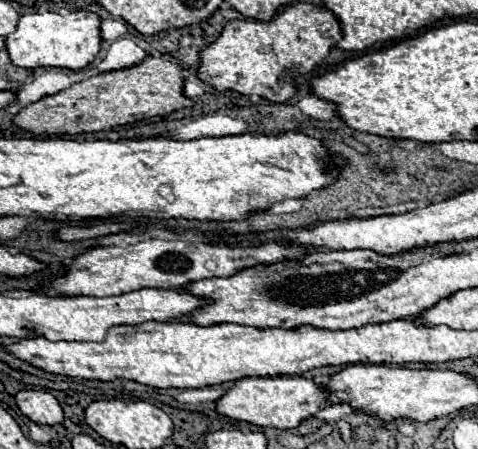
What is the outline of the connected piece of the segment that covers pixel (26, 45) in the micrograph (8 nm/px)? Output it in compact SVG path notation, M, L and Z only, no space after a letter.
M89 10L69 12L65 16L57 12L43 14L25 14L19 18L17 30L5 38L9 58L15 66L23 68L69 68L83 70L87 68L99 54L101 46L101 18Z

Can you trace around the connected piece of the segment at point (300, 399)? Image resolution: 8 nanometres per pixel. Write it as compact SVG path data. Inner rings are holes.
M277 376L277 378L241 378L215 402L215 410L221 416L243 420L261 428L295 428L305 418L327 406L329 396L313 380L301 376Z

